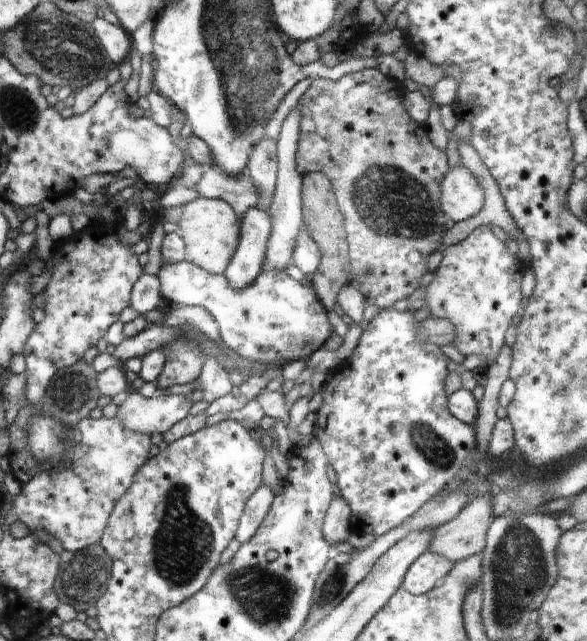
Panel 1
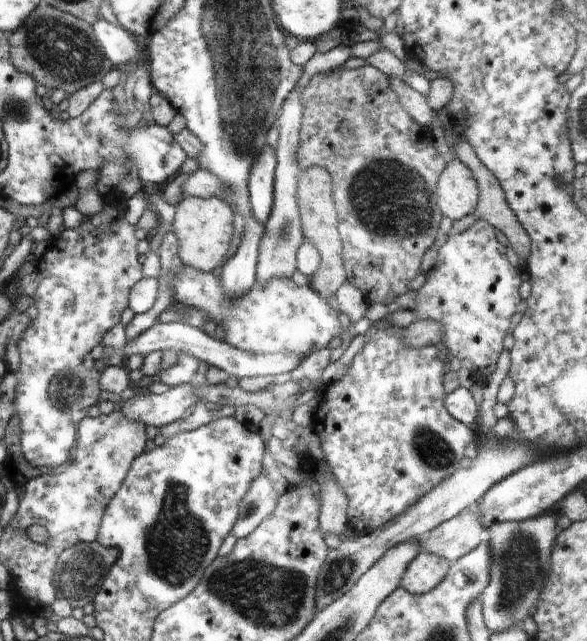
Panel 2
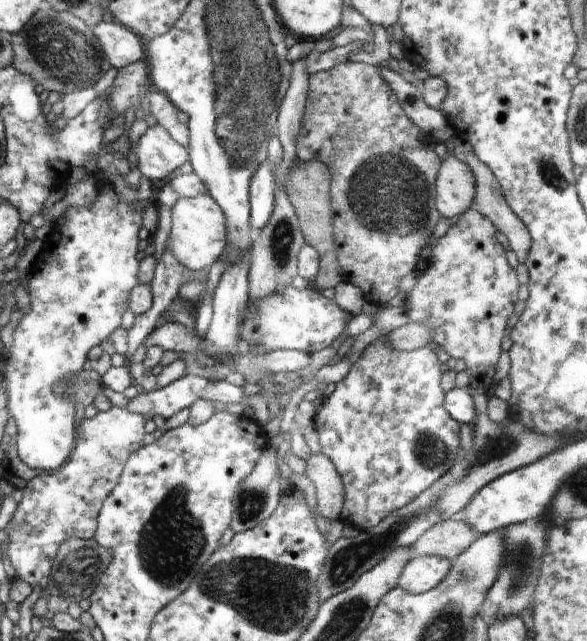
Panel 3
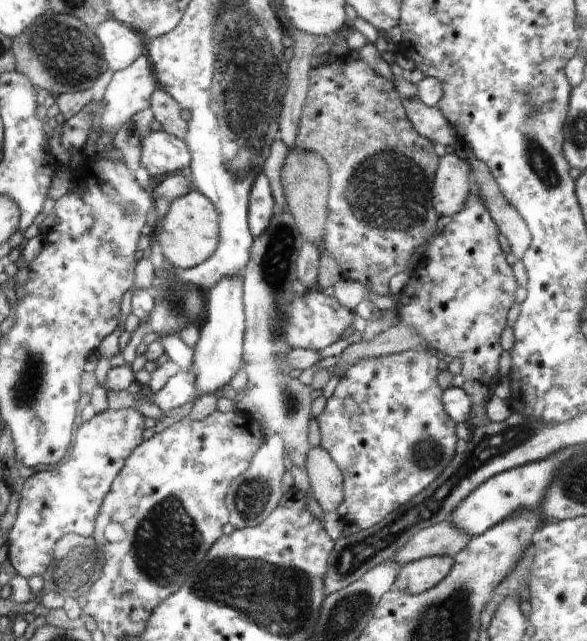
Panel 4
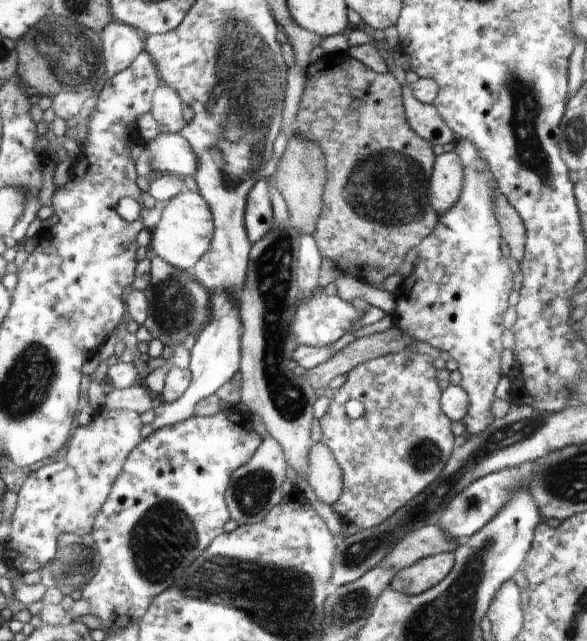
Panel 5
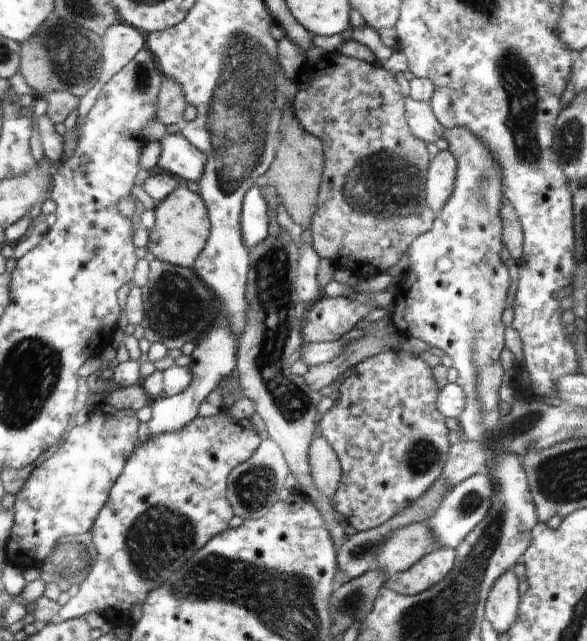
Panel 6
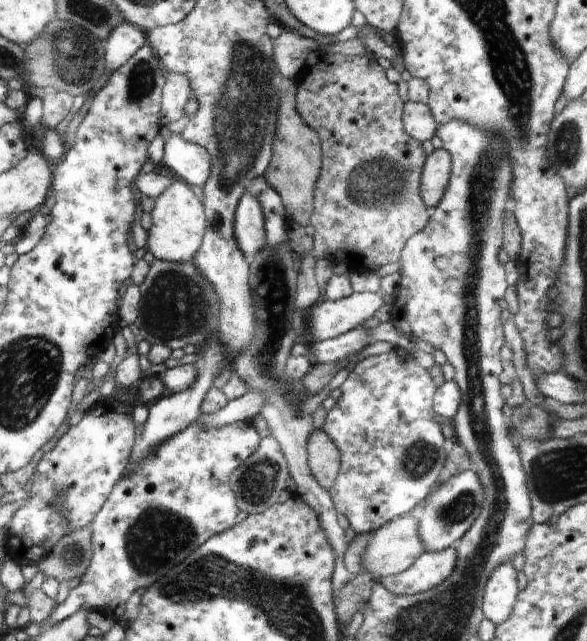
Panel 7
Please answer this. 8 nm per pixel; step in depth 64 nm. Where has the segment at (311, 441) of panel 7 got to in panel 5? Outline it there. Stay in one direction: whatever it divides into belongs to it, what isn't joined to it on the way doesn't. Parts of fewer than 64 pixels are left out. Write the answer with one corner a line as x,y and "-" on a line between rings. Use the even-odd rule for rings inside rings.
314,442
309,451
308,484
316,496
328,506
334,506
343,489
343,474
330,448

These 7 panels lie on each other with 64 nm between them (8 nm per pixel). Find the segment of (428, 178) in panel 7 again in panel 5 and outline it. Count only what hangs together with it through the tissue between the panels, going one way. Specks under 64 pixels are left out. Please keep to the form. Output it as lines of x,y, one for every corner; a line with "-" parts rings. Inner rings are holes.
454,151
435,156
432,176
430,176
429,198
432,208
439,216
450,210
460,198
464,180
462,160

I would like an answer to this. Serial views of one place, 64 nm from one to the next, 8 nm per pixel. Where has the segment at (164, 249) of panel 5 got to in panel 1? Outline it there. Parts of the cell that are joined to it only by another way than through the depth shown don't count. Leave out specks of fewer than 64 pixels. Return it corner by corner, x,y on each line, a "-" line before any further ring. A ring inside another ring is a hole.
196,198
182,205
182,216
177,222
177,233
186,250
183,260
217,275
223,275
238,248
241,219
225,200

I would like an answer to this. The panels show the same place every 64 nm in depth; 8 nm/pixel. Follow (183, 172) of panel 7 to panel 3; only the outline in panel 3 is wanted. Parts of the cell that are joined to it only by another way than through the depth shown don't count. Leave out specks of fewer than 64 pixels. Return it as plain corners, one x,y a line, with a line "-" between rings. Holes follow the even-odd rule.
158,124
148,127
128,154
152,183
165,183
189,160
188,151

